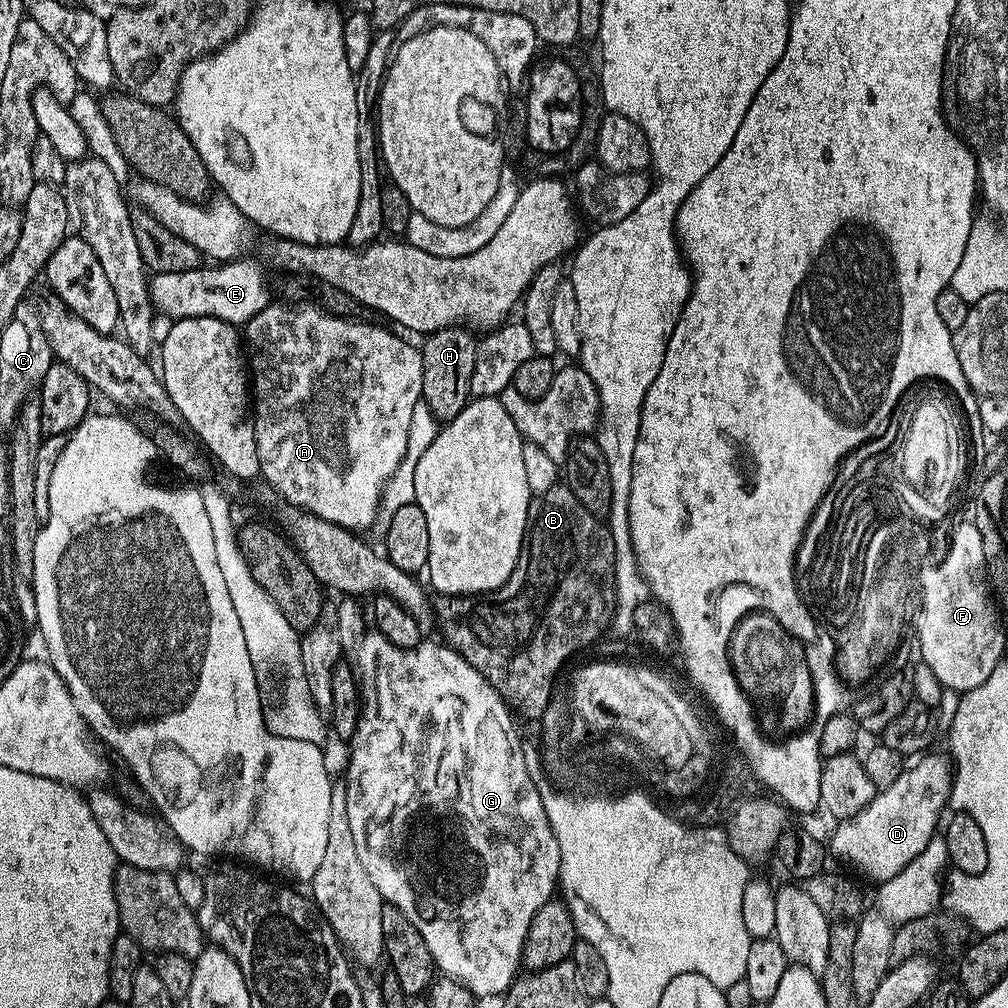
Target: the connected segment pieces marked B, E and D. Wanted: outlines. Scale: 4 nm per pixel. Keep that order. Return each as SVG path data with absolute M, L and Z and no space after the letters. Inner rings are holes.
M558 482L550 490L533 495L524 545L507 582L493 592L474 596L440 596L434 604L434 616L444 635L443 643L481 672L517 713L536 722L551 701L560 667L575 652L595 643L596 632L606 630L605 622L611 624L615 609L614 538L607 523L586 510L567 483Z
M232 258L229 264L217 268L201 266L194 270L182 270L182 274L155 273L150 280L152 306L157 313L172 317L173 321L199 316L213 316L227 324L243 326L254 314L270 303L268 280L259 259ZM261 268L261 269L260 269Z
M924 754L919 757L920 760L916 765L905 767L904 772L902 774L898 774L897 780L893 782L890 786L886 786L885 788L879 789L877 791L875 798L873 798L869 804L864 807L863 810L860 811L856 816L849 816L847 818L841 819L839 821L840 824L836 829L832 832L832 848L830 844L830 852L837 856L840 860L849 860L850 863L853 864L854 867L857 868L858 871L861 872L864 876L869 876L870 879L876 880L875 882L883 882L885 880L889 880L890 878L894 878L894 874L898 874L898 870L902 870L902 866L906 866L910 862L914 860L926 848L926 842L930 842L930 838L932 836L937 835L938 828L936 828L936 823L940 820L940 815L943 814L944 808L949 807L948 803L948 795L952 792L952 773L954 771L954 765L949 759L947 755L944 756L932 756L933 754Z

